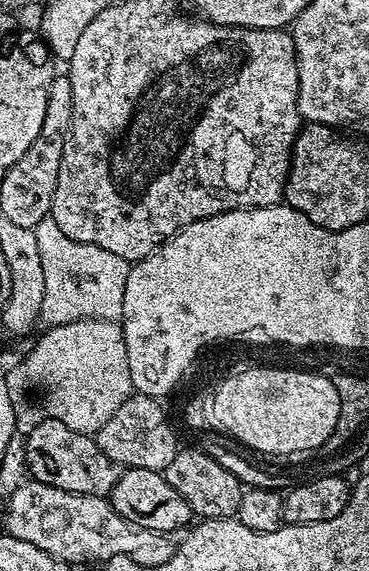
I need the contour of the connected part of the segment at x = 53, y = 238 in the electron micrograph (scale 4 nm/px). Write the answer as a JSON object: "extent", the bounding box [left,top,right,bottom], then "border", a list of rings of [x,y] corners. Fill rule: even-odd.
{"extent":[34,216,132,328],"border":[[[49,216],[45,220],[41,220],[41,224],[35,226],[34,232],[37,236],[37,248],[41,248],[41,268],[45,268],[45,300],[41,300],[41,312],[39,313],[44,327],[50,328],[60,326],[61,324],[69,324],[82,318],[103,318],[106,322],[122,319],[123,301],[125,300],[125,280],[129,280],[132,263],[125,261],[121,256],[113,256],[113,252],[105,252],[105,248],[97,248],[88,242],[69,240],[69,236],[65,236],[65,232],[61,232],[61,228],[57,228],[57,224]]]}

